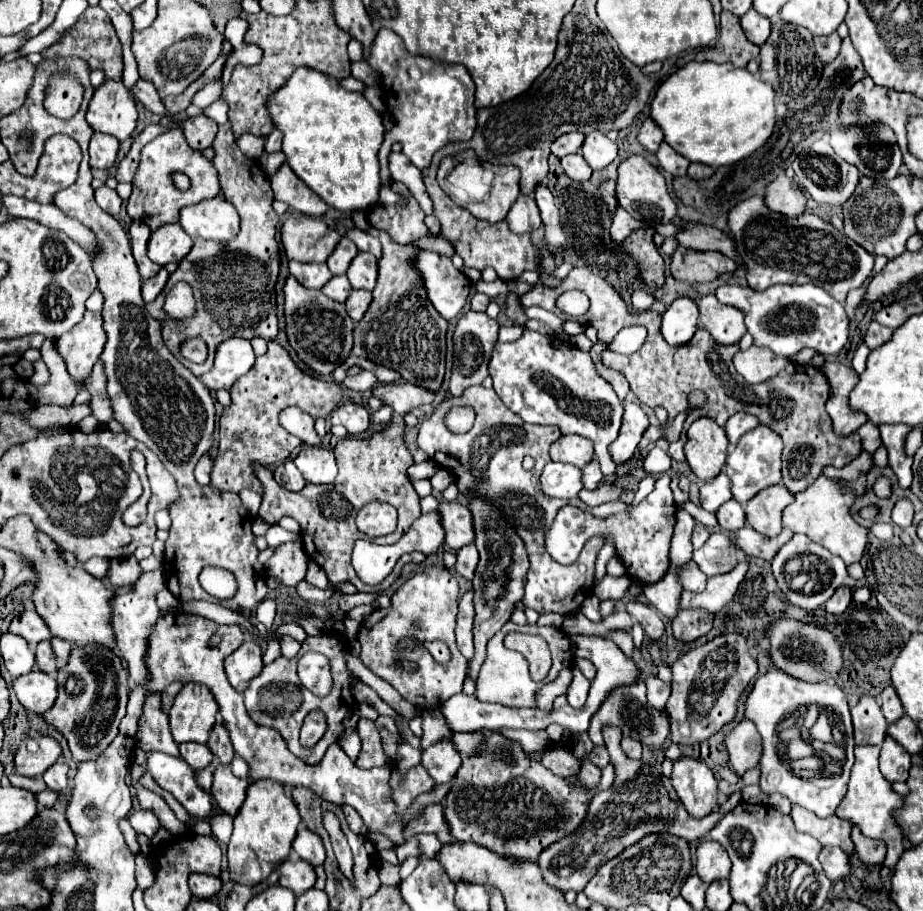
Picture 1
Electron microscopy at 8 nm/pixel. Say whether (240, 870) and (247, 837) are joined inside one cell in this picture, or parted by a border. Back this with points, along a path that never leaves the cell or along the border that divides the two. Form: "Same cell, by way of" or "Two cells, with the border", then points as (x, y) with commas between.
Same cell, by way of (242, 854)

